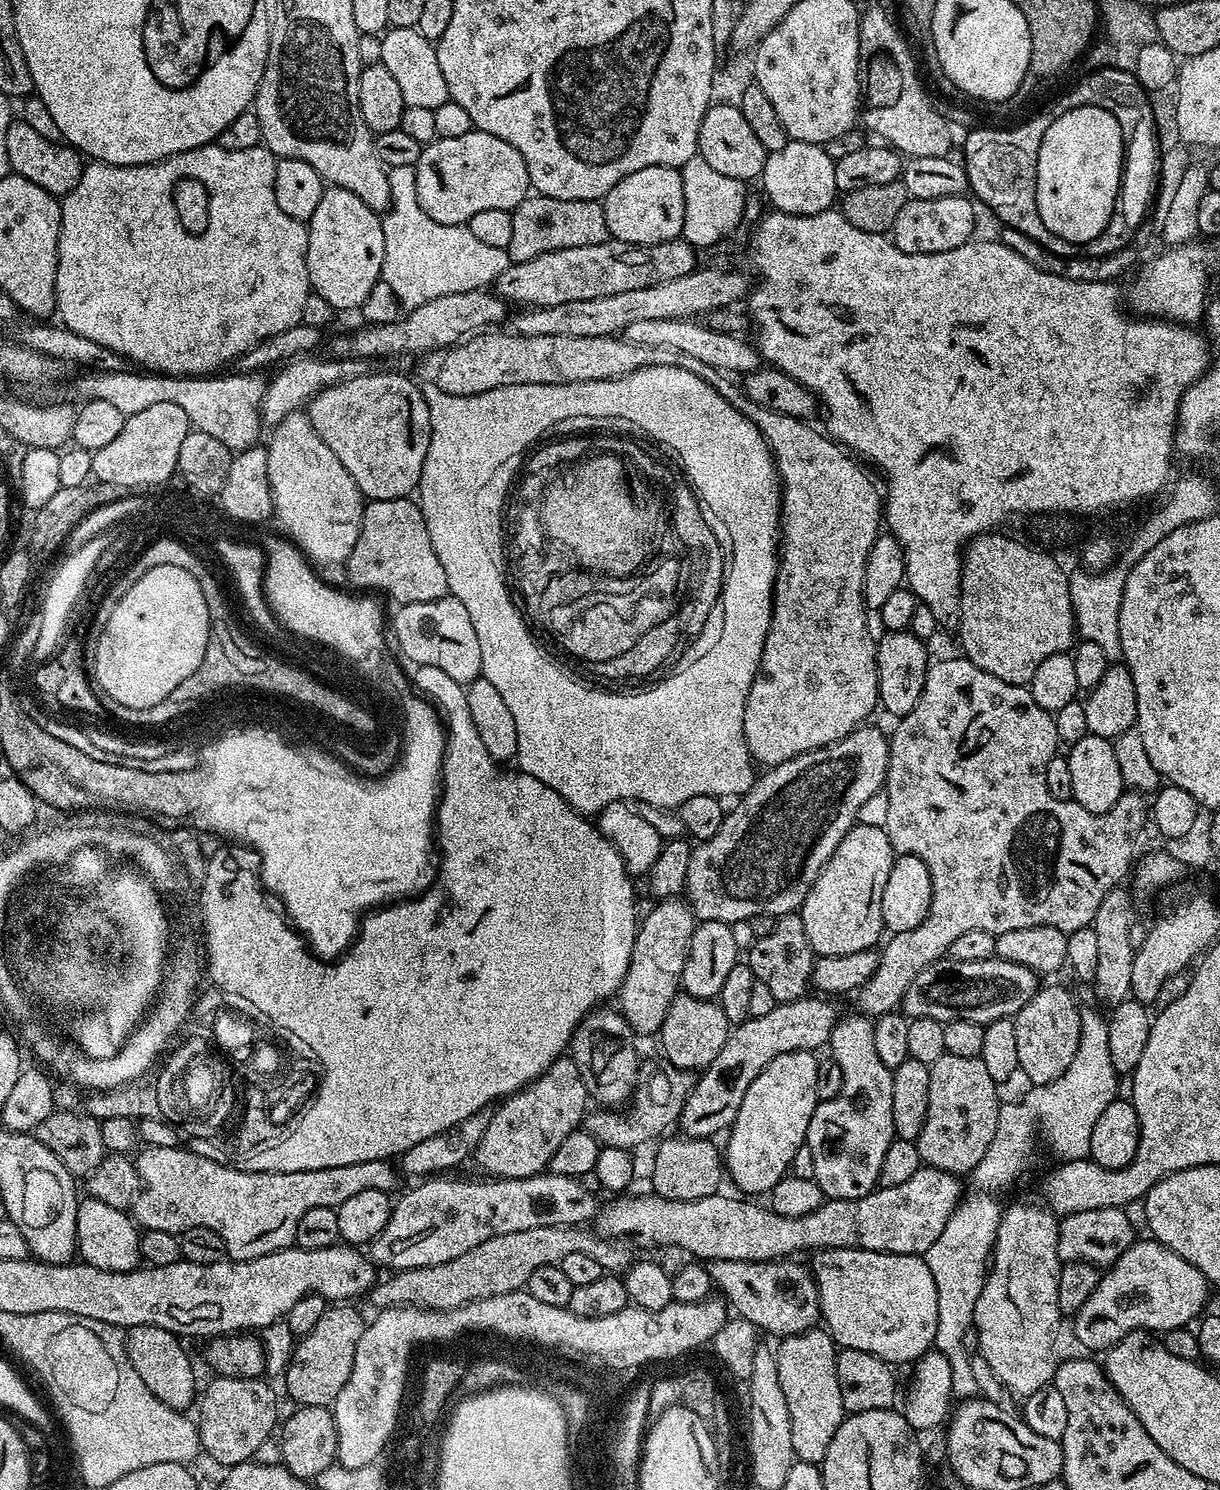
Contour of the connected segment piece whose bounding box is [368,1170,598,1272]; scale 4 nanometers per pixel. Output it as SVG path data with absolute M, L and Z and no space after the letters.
M543 1171L538 1176L518 1179L492 1178L482 1182L454 1180L452 1176L436 1176L419 1181L414 1188L393 1203L386 1226L368 1246L372 1262L379 1267L397 1272L418 1267L430 1267L448 1262L496 1236L534 1230L538 1226L584 1226L598 1211L596 1196L588 1192L587 1183L575 1176L563 1176Z

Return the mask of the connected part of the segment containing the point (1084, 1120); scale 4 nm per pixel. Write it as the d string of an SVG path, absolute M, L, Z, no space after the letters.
M1087 1004L1081 1005L1079 1010L1080 1036L1078 1051L1074 1054L1073 1061L1058 1079L1048 1084L1031 1085L1028 1091L1023 1091L1019 1097L1024 1101L1024 1110L1028 1112L1028 1118L1035 1123L1041 1135L1046 1135L1047 1140L1052 1143L1054 1151L1061 1154L1061 1159L1082 1160L1089 1157L1090 1136L1098 1117L1106 1110L1106 1107L1114 1099L1117 1099L1119 1075L1114 1070L1110 1061L1109 1028L1107 1019L1101 1016Z

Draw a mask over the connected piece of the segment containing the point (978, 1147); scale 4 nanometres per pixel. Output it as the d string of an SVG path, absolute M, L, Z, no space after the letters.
M944 1052L938 1062L928 1065L930 1070L930 1106L926 1106L926 1126L918 1134L916 1145L921 1161L929 1168L951 1172L963 1177L972 1174L986 1155L994 1130L997 1129L999 1106L998 1086L986 1071L978 1056L962 1058Z

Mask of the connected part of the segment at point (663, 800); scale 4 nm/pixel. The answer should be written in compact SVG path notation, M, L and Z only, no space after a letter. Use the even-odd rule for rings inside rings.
M651 364L645 368L634 370L625 376L619 376L613 380L591 380L590 382L570 382L569 384L515 384L514 386L498 386L494 390L486 390L482 394L470 394L459 396L458 394L446 394L434 382L423 385L426 406L430 410L430 450L426 450L426 462L422 462L422 478L418 489L418 503L422 510L422 518L426 522L426 530L430 530L430 546L434 546L434 554L438 554L438 562L442 562L442 570L446 570L446 582L449 593L470 614L470 622L474 626L474 634L478 634L478 646L482 649L482 676L489 680L502 694L506 706L510 706L510 714L514 717L514 726L518 730L518 750L514 760L519 771L538 778L538 782L546 782L550 790L558 790L562 798L566 798L568 805L581 814L598 814L608 804L616 800L628 802L650 803L651 806L660 806L679 809L686 798L694 798L698 794L718 796L721 798L739 798L752 788L754 779L754 761L748 753L748 743L744 737L744 711L746 710L746 698L750 694L750 686L756 677L756 671L760 669L762 650L766 646L766 634L770 630L772 621L772 588L776 585L776 571L780 565L780 478L776 475L776 462L772 459L772 451L768 449L768 443L764 436L754 426L754 422L734 407L714 386L710 386L698 374L690 374L690 370L682 370L673 364ZM611 416L617 420L626 420L629 424L638 426L641 430L651 433L655 443L663 446L678 461L683 475L691 481L696 481L703 492L701 501L703 507L716 508L724 520L728 520L728 528L732 528L732 540L736 540L736 549L730 553L730 559L726 564L724 574L724 587L720 590L718 601L718 617L720 616L720 633L717 636L701 634L690 637L690 640L673 640L666 642L664 660L658 664L658 680L660 688L656 690L642 690L640 696L631 696L623 699L617 696L608 696L596 682L596 671L602 665L602 657L595 659L589 656L576 656L576 654L564 654L564 656L542 656L540 650L528 640L524 628L528 624L520 624L516 617L518 604L508 604L508 596L504 592L502 577L496 576L496 568L492 568L492 560L488 560L488 552L484 552L484 544L480 544L480 536L476 536L476 528L472 528L472 500L476 500L477 489L488 480L489 473L493 473L495 466L500 464L505 457L512 456L517 449L532 440L537 433L545 433L558 422L563 420L575 421L577 418L606 418Z

